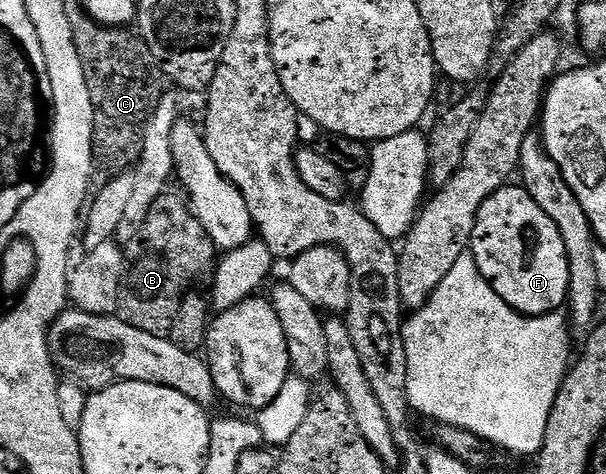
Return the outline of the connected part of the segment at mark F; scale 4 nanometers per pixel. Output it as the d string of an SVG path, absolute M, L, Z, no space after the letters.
M509 184L504 186L478 212L478 220L474 224L470 253L478 264L482 276L520 314L537 318L543 314L555 314L568 301L568 284L570 282L570 264L566 256L566 244L562 244L562 232L558 232L558 224L538 208L538 204L524 191L523 185Z

